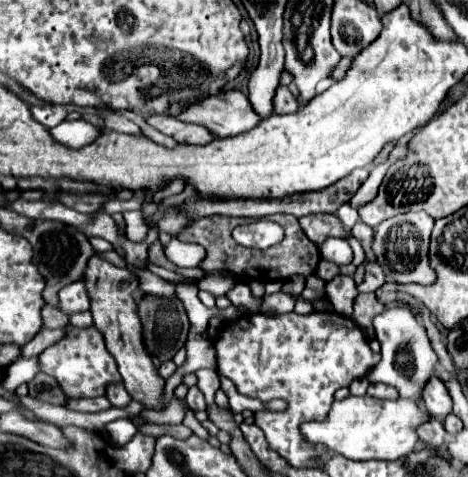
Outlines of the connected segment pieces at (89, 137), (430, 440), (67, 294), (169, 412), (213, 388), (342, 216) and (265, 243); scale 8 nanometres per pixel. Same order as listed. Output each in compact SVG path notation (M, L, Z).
M63 120L55 128L49 128L49 134L57 142L61 142L69 148L83 148L83 146L91 144L97 136L100 136L101 132L85 120L75 120L75 122Z
M429 418L425 424L421 424L421 428L417 428L417 436L421 442L439 448L445 442L445 428L439 418Z
M77 280L77 282L65 286L65 288L59 292L59 308L61 308L61 312L65 312L67 316L69 316L69 314L75 314L75 312L89 310L89 296L87 296L87 292L85 292L83 280Z
M173 397L165 410L161 411L144 410L140 414L149 423L167 424L167 425L172 425L173 423L181 423L183 421L185 413L182 404L183 403L181 399Z
M197 370L197 386L203 392L207 405L214 403L215 393L220 388L218 374L214 370Z
M349 202L340 206L337 210L337 214L337 217L347 229L352 229L352 227L359 219L357 210L351 208Z
M261 218L261 220L255 220L251 224L237 226L233 230L233 238L241 246L265 250L265 248L283 240L283 228L271 220Z

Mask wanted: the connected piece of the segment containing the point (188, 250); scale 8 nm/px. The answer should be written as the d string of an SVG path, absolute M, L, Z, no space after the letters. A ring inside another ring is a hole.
M171 238L171 242L165 246L165 254L179 268L197 268L205 258L205 248L201 248L199 244L187 244Z

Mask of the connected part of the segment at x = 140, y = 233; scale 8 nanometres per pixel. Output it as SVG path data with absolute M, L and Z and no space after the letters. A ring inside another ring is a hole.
M135 210L135 212L125 212L123 216L125 216L125 224L127 224L127 228L125 228L127 238L133 240L133 242L143 242L149 228L145 226L145 222L143 222L143 218L141 218L141 212L139 212L139 210Z

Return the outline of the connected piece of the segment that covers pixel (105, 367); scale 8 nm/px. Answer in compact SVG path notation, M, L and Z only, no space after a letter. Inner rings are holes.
M67 326L65 336L45 348L39 356L39 368L47 376L53 376L57 384L61 384L61 390L69 398L89 398L89 396L105 396L105 386L121 382L121 374L117 372L117 364L109 352L105 352L103 336L97 332L95 326L87 328L77 328L77 326Z

